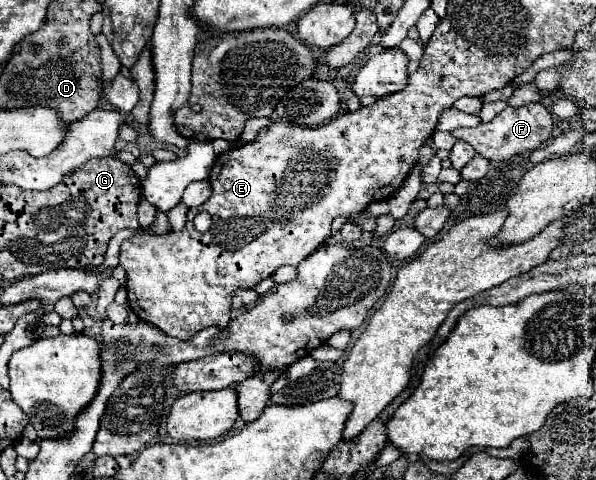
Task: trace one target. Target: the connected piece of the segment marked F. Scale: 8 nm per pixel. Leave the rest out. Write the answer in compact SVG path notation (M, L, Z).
M530 103L522 107L506 107L502 113L498 113L490 123L480 123L474 129L454 129L452 135L456 139L462 139L474 147L476 153L490 161L508 159L512 155L528 153L538 149L550 135L552 135L552 115L542 103Z

